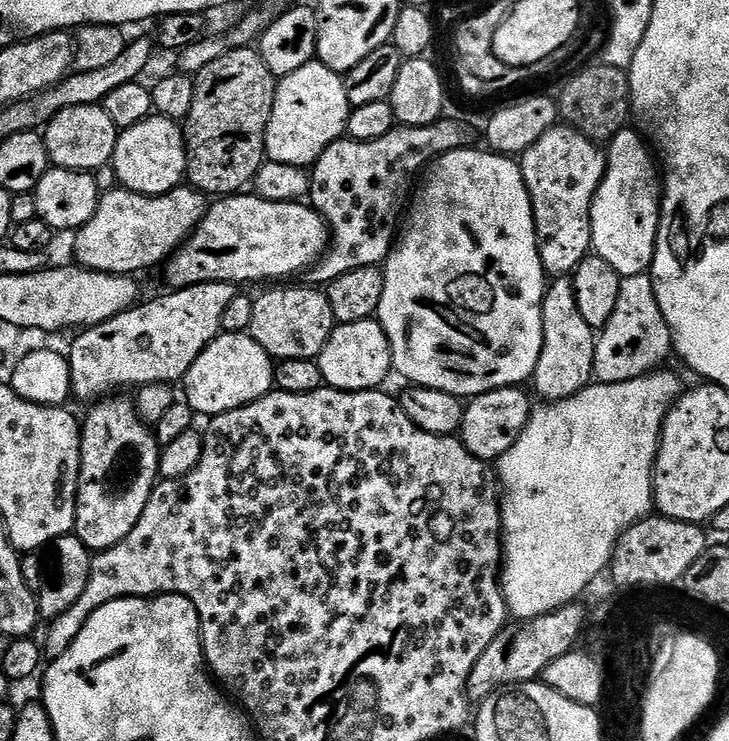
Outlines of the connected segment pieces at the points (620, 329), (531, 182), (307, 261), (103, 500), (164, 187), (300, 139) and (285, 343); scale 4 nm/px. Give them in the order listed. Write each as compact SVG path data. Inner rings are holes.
M634 274L623 277L618 290L618 302L610 322L599 329L594 350L593 377L602 384L630 382L642 378L647 372L657 371L669 355L673 355L672 331L658 306L651 275Z
M557 126L546 130L546 134L542 134L534 146L527 148L519 157L518 163L530 194L536 223L536 241L540 247L540 261L544 271L552 278L571 277L592 248L592 203L598 186L604 180L605 149L597 141L581 134L577 128Z
M237 194L217 199L209 207L202 222L192 231L191 236L168 257L162 271L168 279L168 288L189 288L195 284L222 282L256 284L259 280L280 282L283 276L292 276L295 272L311 269L312 265L328 250L330 229L328 224L316 212L315 208L304 202L270 202L255 194Z
M109 394L93 403L92 408L82 416L80 429L80 495L76 497L77 536L93 553L106 552L118 546L138 526L146 502L150 502L152 489L158 483L160 470L161 445L157 443L153 429L141 420L136 412L135 403L127 400L124 394ZM125 456L128 460L140 464L136 468L136 477L129 488L115 492L108 485L108 479L116 468L116 463Z
M153 114L134 126L123 129L116 137L111 166L117 181L129 192L143 196L161 196L185 183L188 170L188 147L184 145L184 129L177 121Z
M313 62L302 66L302 70L294 70L294 74L279 77L264 139L267 159L273 164L307 169L347 133L349 111L341 73L330 70L325 64Z
M272 286L269 292L264 292L261 296L257 295L254 299L254 315L250 318L250 326L247 335L262 346L268 355L277 361L289 360L290 358L306 358L316 360L320 352L326 346L333 328L336 327L336 319L330 308L327 291L321 290L316 286L308 288L280 288L284 286Z

